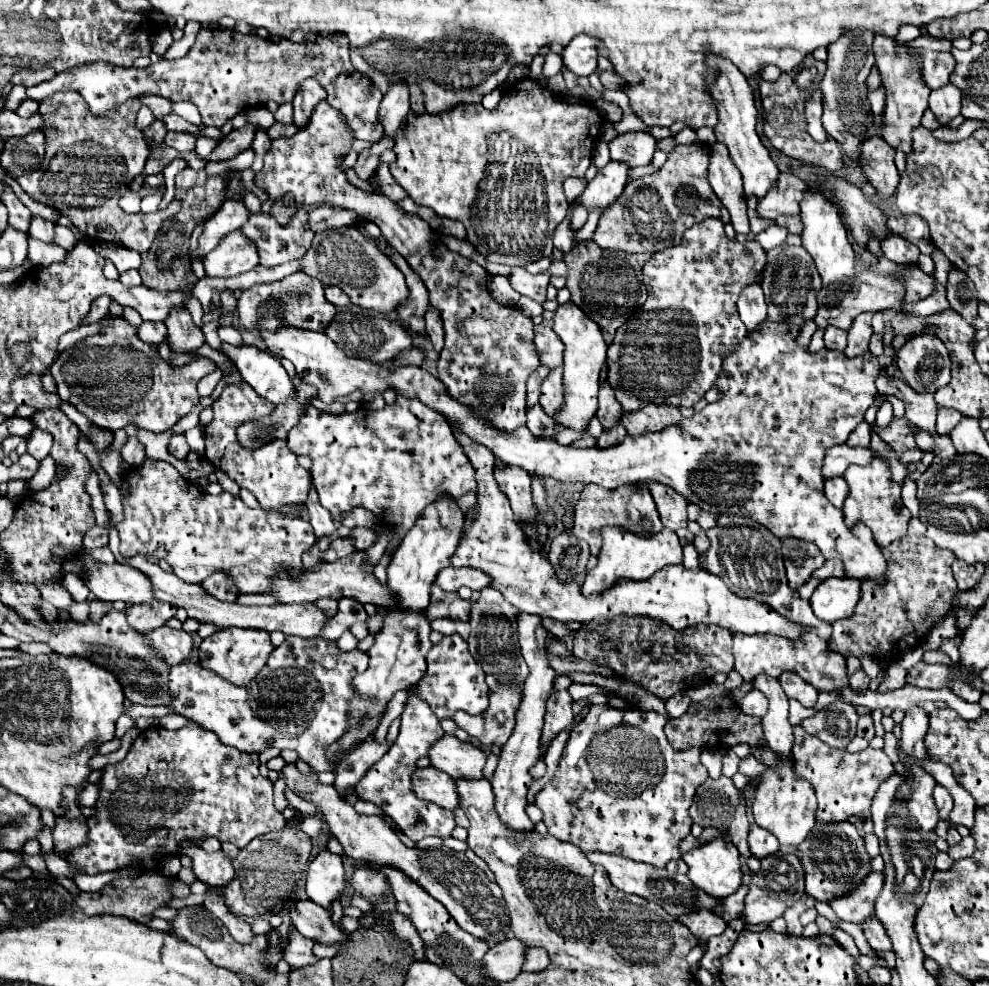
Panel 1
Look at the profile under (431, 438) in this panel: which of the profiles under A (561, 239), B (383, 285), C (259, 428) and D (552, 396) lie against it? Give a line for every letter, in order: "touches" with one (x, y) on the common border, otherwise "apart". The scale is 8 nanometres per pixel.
A: apart
B: apart
C: touches (298, 421)
D: apart

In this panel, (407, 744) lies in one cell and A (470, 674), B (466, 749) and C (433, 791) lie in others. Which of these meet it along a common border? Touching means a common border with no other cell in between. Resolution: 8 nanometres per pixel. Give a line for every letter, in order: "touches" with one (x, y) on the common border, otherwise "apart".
A: touches (427, 703)
B: touches (434, 743)
C: touches (424, 799)

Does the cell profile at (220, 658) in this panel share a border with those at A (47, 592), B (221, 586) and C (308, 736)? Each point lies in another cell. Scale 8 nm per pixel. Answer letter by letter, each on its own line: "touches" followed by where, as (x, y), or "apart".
A: apart
B: apart
C: touches (231, 682)

